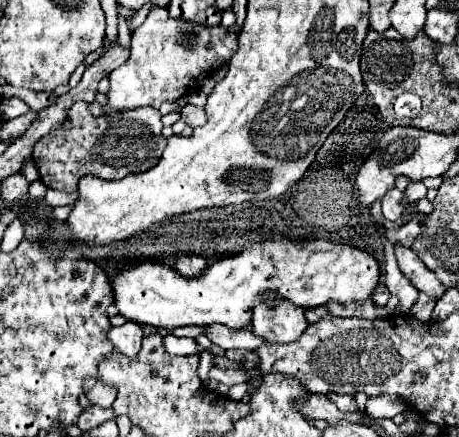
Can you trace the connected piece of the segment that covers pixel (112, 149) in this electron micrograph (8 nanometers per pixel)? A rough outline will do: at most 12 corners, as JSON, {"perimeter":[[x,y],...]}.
{"perimeter":[[151,107],[69,109],[33,149],[49,189],[147,171],[167,145]]}

